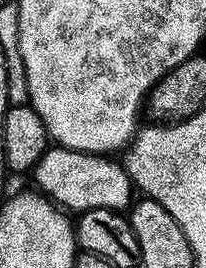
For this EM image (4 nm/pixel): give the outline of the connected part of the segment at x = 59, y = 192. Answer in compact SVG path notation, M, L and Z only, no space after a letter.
M53 144L33 166L31 179L40 193L66 212L95 208L125 212L135 201L135 187L124 165L113 161L117 160L104 154L88 154Z

